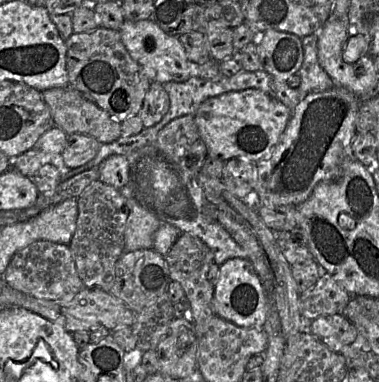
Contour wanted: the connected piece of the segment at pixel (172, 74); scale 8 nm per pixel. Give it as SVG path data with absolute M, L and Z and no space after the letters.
M151 19L136 22L125 20L119 33L128 53L151 82L164 84L167 82L184 82L194 76L200 78L221 76L217 64L197 65L190 61L178 36L166 34Z

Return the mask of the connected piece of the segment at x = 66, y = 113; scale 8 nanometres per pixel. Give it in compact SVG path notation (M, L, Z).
M70 86L41 92L55 126L67 135L85 134L102 144L117 140L121 126L92 100Z

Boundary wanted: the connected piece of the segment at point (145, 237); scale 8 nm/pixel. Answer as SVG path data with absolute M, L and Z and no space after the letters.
M127 198L130 212L124 232L124 249L134 252L152 249L154 235L161 221L133 198Z

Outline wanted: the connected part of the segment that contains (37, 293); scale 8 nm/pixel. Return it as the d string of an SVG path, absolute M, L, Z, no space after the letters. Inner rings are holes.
M44 240L33 242L16 252L3 279L12 289L41 300L69 298L84 288L69 246Z

